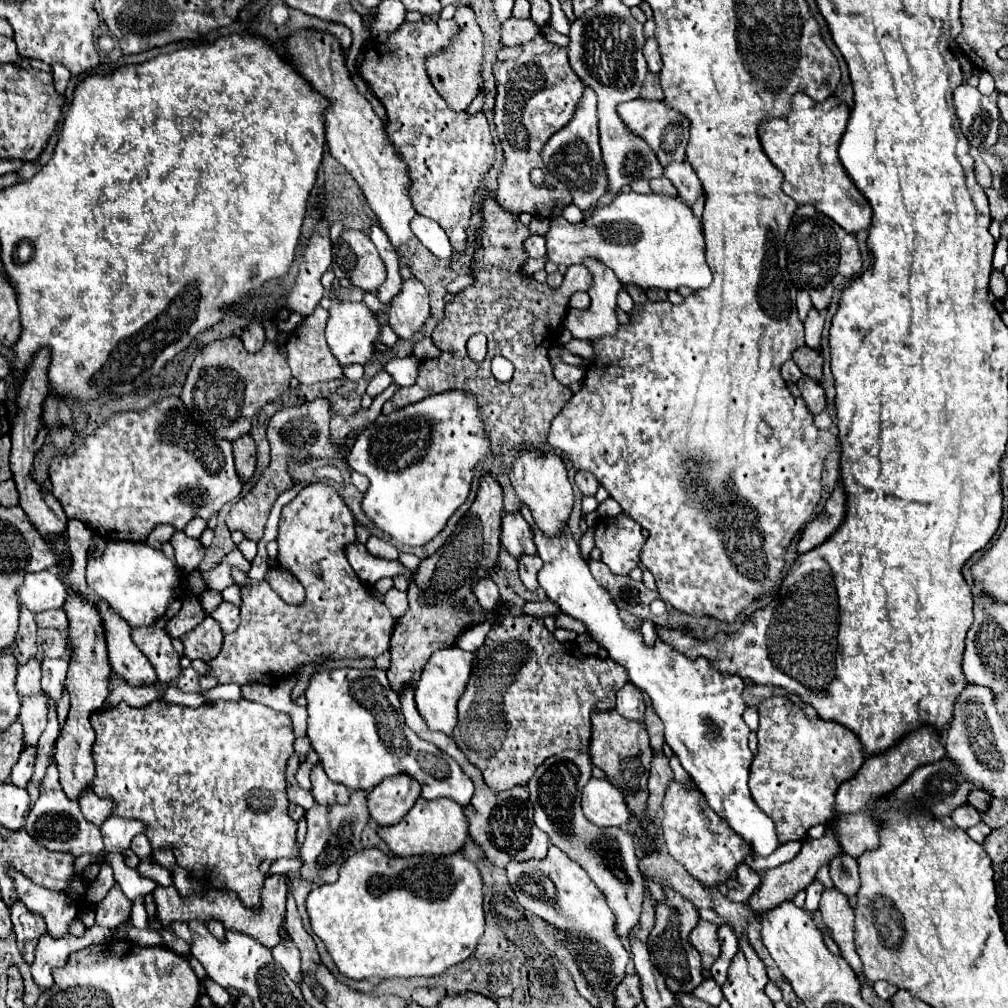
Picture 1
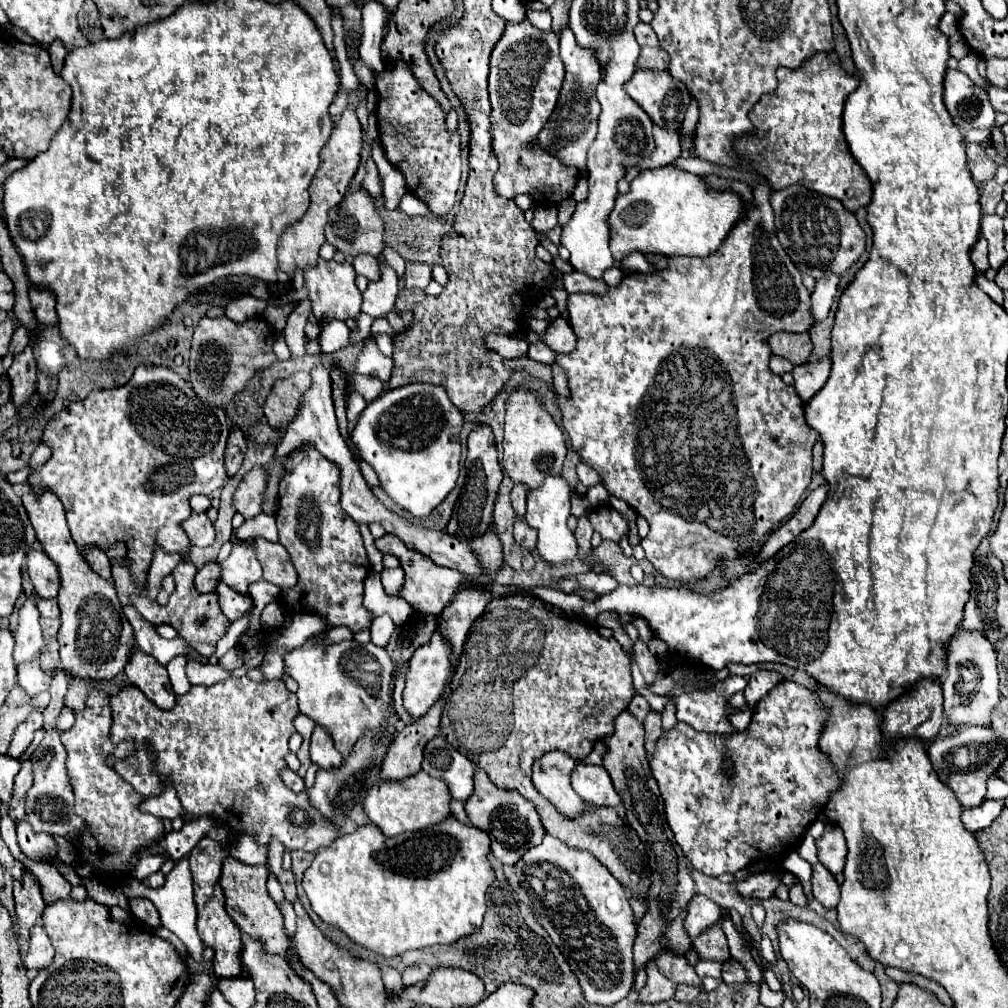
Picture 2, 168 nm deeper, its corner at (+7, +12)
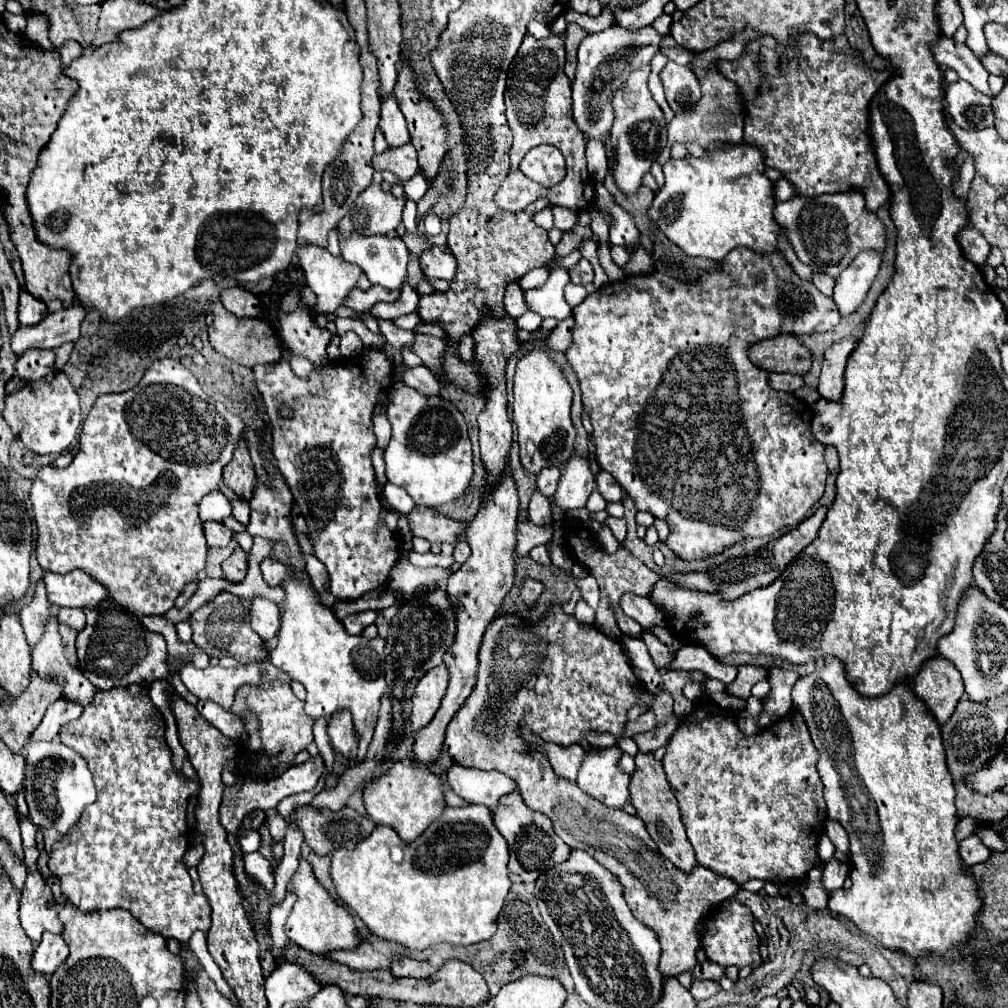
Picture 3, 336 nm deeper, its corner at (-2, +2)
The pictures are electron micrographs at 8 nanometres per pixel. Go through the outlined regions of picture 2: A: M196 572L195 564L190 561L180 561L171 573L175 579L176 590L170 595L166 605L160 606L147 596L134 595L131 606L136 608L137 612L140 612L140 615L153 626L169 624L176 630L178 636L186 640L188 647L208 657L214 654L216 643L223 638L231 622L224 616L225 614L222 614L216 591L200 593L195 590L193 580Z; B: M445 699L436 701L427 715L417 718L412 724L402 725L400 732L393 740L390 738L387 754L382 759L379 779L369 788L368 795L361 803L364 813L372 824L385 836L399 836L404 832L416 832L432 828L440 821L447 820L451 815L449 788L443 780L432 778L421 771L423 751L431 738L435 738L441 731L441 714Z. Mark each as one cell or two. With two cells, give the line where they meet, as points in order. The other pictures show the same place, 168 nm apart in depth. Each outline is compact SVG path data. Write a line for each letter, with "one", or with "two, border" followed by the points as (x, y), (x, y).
A: one
B: two, border (420, 771), (402, 780), (379, 779)

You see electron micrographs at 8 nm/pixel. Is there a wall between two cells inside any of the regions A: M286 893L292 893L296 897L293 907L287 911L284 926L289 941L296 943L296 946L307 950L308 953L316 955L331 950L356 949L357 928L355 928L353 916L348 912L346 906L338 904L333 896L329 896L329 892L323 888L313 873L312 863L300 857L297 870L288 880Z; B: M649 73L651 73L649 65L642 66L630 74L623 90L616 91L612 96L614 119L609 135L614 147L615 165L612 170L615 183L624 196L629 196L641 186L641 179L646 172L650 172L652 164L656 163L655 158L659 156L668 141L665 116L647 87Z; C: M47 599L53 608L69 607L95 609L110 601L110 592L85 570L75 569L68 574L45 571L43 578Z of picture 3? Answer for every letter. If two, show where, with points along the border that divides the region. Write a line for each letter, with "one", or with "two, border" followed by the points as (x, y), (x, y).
A: one
B: one
C: one

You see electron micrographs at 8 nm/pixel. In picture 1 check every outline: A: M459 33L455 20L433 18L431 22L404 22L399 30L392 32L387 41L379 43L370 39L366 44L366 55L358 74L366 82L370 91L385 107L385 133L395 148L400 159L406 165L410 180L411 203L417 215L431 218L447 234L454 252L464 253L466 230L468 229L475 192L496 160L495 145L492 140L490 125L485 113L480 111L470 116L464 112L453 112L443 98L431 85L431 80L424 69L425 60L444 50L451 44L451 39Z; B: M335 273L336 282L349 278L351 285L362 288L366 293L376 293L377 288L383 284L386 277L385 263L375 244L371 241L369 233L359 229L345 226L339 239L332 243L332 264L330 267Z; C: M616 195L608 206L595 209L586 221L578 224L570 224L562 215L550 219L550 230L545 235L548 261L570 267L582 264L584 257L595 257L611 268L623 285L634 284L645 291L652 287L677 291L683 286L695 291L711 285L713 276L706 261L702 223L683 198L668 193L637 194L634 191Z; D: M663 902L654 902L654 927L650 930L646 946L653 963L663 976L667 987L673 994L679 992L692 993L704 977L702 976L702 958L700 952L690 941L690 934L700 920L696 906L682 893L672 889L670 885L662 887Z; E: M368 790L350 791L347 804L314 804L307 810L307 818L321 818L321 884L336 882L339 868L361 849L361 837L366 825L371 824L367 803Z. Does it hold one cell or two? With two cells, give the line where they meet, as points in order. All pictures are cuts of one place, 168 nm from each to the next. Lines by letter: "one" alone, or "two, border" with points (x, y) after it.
A: one
B: one
C: one
D: one
E: one

